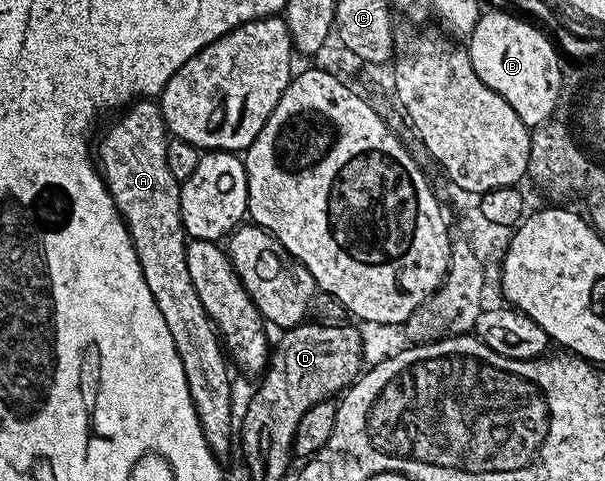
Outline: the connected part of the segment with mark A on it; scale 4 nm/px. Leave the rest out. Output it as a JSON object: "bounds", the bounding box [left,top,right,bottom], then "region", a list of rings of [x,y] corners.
{"bounds":[97,99,233,459],"region":[[[139,99],[134,102],[107,130],[97,145],[97,168],[103,175],[103,182],[111,193],[117,211],[127,224],[129,235],[133,239],[133,251],[137,251],[137,263],[141,263],[141,275],[145,275],[145,283],[153,295],[153,303],[157,303],[157,311],[165,318],[165,327],[169,327],[169,335],[173,335],[173,347],[177,347],[177,355],[181,355],[181,367],[185,367],[185,383],[189,383],[189,395],[193,399],[193,407],[197,411],[197,419],[201,423],[201,431],[205,435],[205,443],[209,443],[212,453],[219,459],[225,458],[233,449],[233,421],[231,425],[231,373],[227,370],[229,357],[225,346],[215,328],[211,317],[201,303],[201,295],[197,295],[197,287],[193,287],[193,279],[189,276],[187,262],[187,232],[183,230],[181,219],[181,182],[173,179],[169,171],[169,163],[165,163],[165,151],[169,134],[163,115],[154,100]]]}

